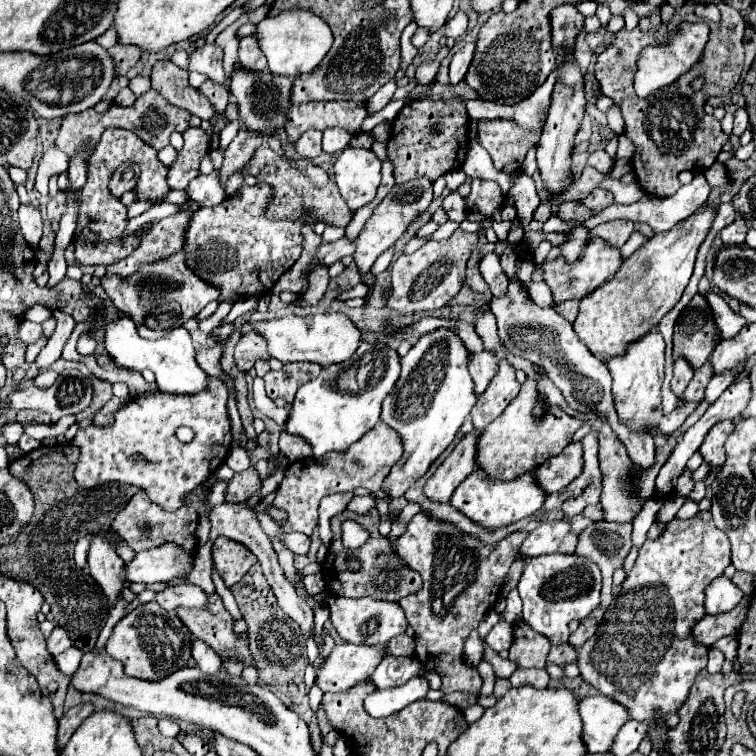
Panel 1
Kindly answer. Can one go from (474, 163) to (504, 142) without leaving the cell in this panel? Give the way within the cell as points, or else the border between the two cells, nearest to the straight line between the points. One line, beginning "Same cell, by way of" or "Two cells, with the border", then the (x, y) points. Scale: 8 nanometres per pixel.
Two cells, with the border (477, 139), (478, 143), (491, 156), (491, 159), (493, 160), (493, 164), (496, 170), (508, 173)

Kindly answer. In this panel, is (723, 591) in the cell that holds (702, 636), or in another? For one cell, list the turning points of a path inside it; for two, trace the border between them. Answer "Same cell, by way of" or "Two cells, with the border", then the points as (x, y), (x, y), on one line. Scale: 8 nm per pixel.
Two cells, with the border (706, 614), (715, 615), (729, 612), (746, 597)

